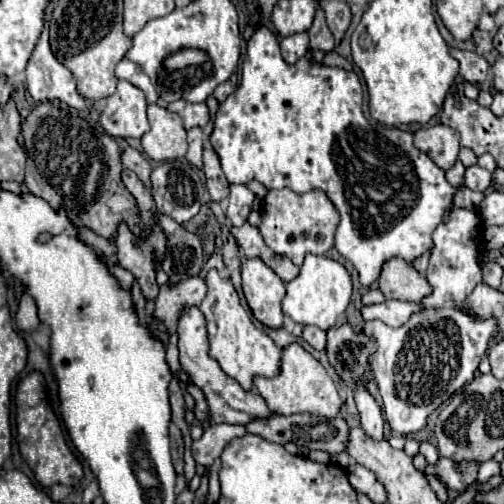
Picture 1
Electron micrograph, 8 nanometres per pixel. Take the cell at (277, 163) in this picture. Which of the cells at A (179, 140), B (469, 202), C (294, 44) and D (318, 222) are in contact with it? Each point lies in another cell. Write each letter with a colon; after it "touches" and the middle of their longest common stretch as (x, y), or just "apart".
A: apart
B: touches (453, 197)
C: touches (283, 57)
D: touches (328, 198)

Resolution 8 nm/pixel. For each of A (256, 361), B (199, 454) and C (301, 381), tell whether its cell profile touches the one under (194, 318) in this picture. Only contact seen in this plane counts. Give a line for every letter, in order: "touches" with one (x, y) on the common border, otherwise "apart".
A: touches (215, 359)
B: touches (228, 423)
C: touches (264, 400)

